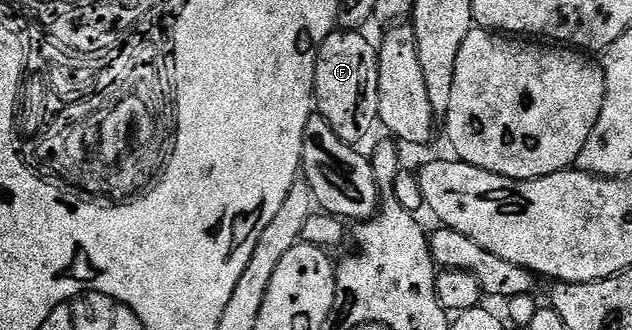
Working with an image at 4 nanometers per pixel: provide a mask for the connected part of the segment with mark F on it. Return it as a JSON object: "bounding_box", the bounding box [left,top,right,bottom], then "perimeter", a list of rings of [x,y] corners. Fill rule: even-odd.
{"bounding_box":[313,30,379,146],"perimeter":[[[335,30],[325,39],[317,55],[313,87],[316,111],[343,142],[354,146],[379,124],[378,49],[365,34],[361,30]]]}

